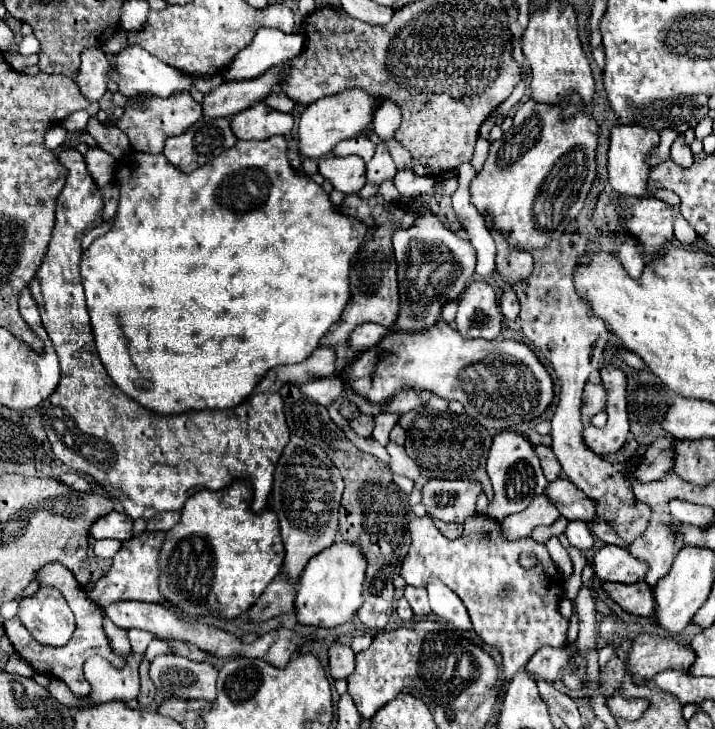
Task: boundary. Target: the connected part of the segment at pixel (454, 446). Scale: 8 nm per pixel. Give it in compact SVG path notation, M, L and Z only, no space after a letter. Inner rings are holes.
M419 407L405 413L399 425L407 431L405 451L419 465L421 475L427 479L479 479L489 493L491 481L485 471L485 457L489 453L489 431L467 415L455 415L451 411L435 411L431 407Z

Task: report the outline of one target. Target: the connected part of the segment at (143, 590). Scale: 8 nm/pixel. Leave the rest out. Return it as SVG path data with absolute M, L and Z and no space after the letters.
M143 533L139 537L133 537L123 543L123 547L117 551L113 557L113 567L105 577L101 577L95 583L87 583L83 589L87 597L97 603L101 609L107 609L113 601L151 601L151 603L161 603L169 605L165 595L159 591L159 569L157 569L157 559L159 551L165 543L165 533Z

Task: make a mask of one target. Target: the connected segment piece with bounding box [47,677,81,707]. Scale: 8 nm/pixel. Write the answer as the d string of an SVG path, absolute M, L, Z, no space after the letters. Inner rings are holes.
M51 677L49 685L47 685L47 691L49 691L55 699L59 699L63 705L67 705L67 707L71 707L71 705L79 707L79 703L81 703L81 699L75 697L75 695L69 691L69 687L67 687L63 681L55 679L55 677Z

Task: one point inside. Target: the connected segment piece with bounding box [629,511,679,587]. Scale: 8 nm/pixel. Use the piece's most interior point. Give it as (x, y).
(657, 546)

